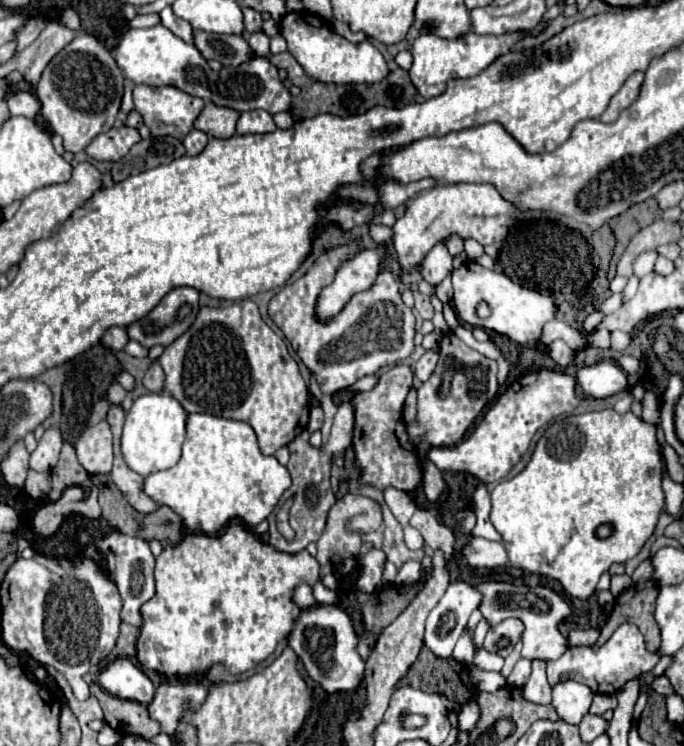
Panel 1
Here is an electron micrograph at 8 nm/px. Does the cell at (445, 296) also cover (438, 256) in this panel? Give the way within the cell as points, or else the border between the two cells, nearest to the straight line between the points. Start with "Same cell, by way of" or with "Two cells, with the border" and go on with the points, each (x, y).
Two cells, with the border (435, 287), (438, 286), (438, 284), (440, 284), (440, 282), (442, 282), (444, 278), (447, 278), (449, 275), (451, 275)

